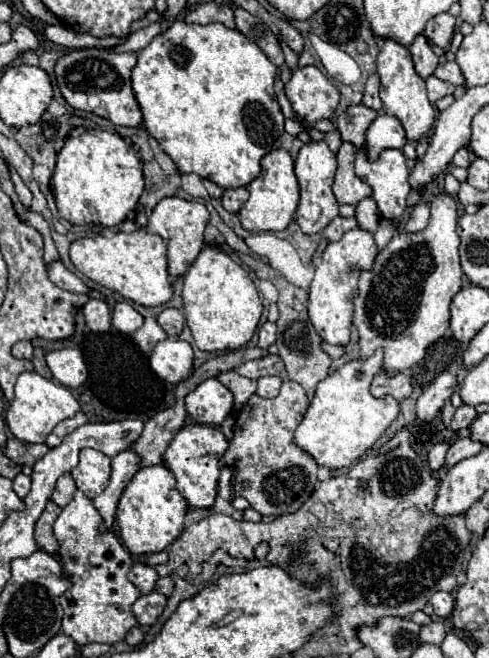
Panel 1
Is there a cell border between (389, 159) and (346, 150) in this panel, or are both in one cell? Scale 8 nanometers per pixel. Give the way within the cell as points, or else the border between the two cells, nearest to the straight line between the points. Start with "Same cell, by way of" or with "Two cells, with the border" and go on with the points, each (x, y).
Two cells, with the border (358, 150), (355, 157), (355, 173), (356, 176), (360, 178), (362, 182), (366, 182), (366, 184), (370, 185), (370, 188), (372, 188), (371, 197)

